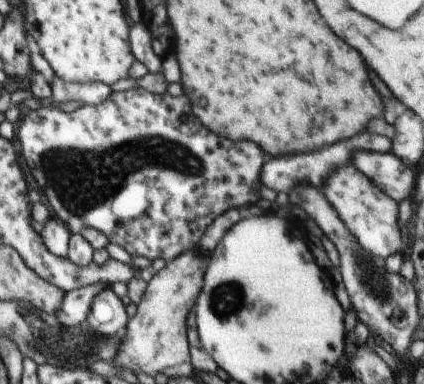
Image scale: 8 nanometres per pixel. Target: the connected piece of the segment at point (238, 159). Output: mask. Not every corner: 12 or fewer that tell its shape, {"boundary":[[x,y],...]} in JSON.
{"boundary":[[113,92],[17,124],[71,234],[194,249],[271,195],[265,153],[185,93]]}

